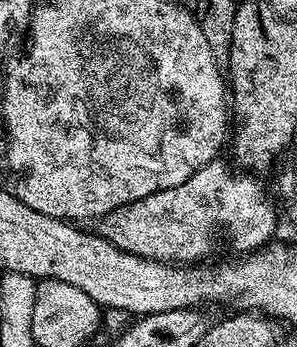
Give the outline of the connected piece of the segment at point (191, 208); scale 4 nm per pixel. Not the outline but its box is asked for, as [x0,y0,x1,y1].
[100,160,277,264]

